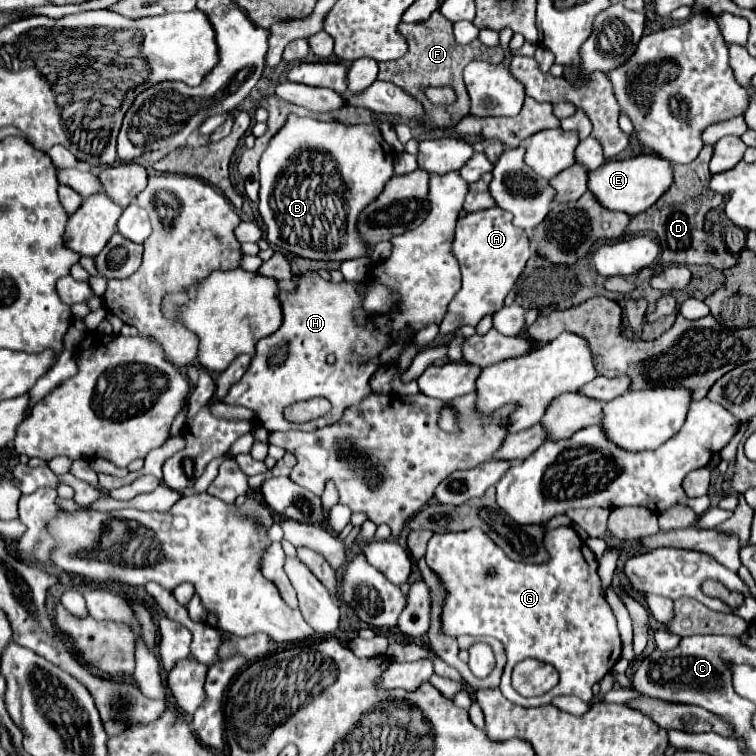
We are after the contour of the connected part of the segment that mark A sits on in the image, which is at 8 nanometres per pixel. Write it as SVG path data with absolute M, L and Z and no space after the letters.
M499 207L467 213L457 221L453 253L461 265L461 289L449 303L447 315L439 325L439 333L449 333L463 325L477 325L485 315L497 313L505 305L507 293L513 289L527 259L531 257L527 233L511 223L511 215Z

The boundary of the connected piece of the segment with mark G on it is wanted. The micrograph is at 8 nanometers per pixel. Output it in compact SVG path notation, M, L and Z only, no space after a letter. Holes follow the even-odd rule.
M557 527L557 529L547 531L547 533L545 533L545 549L549 551L549 559L547 559L545 563L553 563L553 565L557 563L557 565L561 565L561 571L545 571L543 565L529 565L529 563L515 563L515 561L511 561L485 533L481 533L481 529L469 529L469 531L459 531L459 533L435 533L435 535L431 537L429 545L427 545L427 555L425 555L425 559L427 559L429 567L441 577L441 581L443 581L447 593L449 593L449 595L447 595L445 609L443 609L443 631L445 631L447 635L451 635L451 637L457 637L457 635L491 635L491 637L497 637L497 639L503 643L505 653L507 653L507 665L505 665L505 671L503 671L503 679L501 679L501 687L499 687L499 689L501 689L501 693L503 693L507 699L511 699L513 703L517 703L517 705L521 705L521 707L547 705L547 703L549 703L553 697L557 697L557 695L575 695L575 697L583 699L585 703L589 703L591 697L593 697L591 687L593 687L595 683L599 683L599 681L611 671L611 667L615 665L615 661L621 657L621 639L619 639L619 631L617 631L615 613L613 613L611 605L605 601L605 597L603 597L603 593L601 593L601 579L597 574L598 563L595 561L593 553L591 553L591 549L585 545L584 541L579 539L579 535L577 535L571 527ZM527 657L539 659L539 661L543 661L543 663L549 663L549 665L553 665L553 667L559 671L559 683L555 685L555 689L551 689L549 693L545 693L545 695L541 695L541 697L533 697L533 699L525 699L525 697L517 695L517 691L511 687L511 669L515 667L517 661L523 661L523 659L527 659Z

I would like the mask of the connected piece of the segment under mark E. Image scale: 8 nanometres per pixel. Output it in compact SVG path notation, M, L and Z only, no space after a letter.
M641 153L629 159L607 159L599 169L589 173L589 191L603 207L639 215L647 211L673 183L673 165L655 153Z

